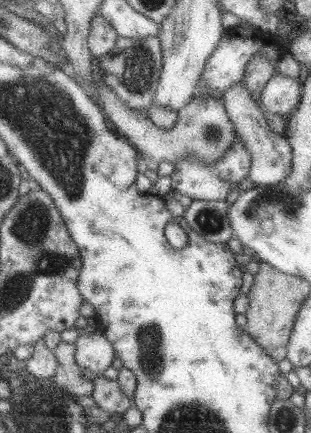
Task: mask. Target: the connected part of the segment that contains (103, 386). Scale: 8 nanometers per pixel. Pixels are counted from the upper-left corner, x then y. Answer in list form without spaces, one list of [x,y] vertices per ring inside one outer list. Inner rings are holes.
[[[103,376],[92,377],[93,389],[90,394],[94,406],[109,413],[119,412],[123,414],[132,400],[129,400],[120,389],[116,380],[110,380]]]

